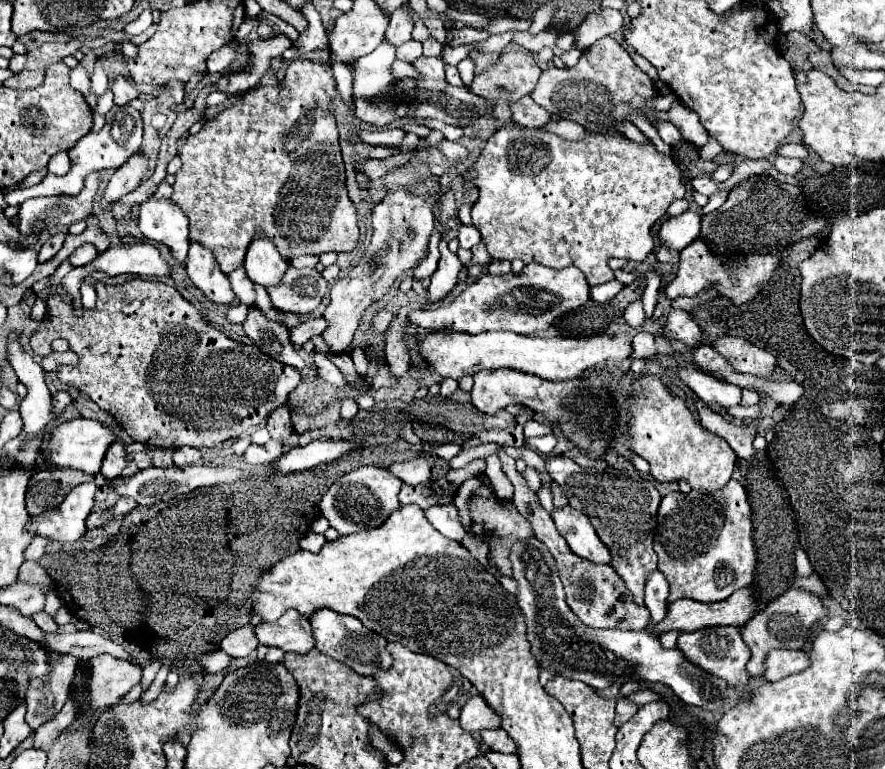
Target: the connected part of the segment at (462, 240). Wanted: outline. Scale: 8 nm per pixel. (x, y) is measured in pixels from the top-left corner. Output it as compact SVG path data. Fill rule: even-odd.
M461 226L457 238L459 238L459 248L467 248L469 250L481 240L481 234L479 234L479 230L475 226Z

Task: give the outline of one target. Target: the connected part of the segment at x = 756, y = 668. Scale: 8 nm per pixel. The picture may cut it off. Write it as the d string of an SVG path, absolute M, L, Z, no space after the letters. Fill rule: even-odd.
M791 588L789 592L785 592L777 600L769 602L761 612L757 612L741 628L741 636L747 642L747 646L751 648L751 658L747 662L747 672L751 676L761 676L765 654L771 648L801 648L811 634L811 626L825 616L827 616L827 608L823 606L823 602L817 596L807 594L799 588Z

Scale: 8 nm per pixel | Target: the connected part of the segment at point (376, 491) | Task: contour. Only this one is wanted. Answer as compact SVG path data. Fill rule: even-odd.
M357 468L343 478L339 478L321 498L321 514L327 518L327 522L341 534L355 534L359 530L367 528L377 528L381 526L391 512L399 508L399 488L401 480L393 476L387 468Z

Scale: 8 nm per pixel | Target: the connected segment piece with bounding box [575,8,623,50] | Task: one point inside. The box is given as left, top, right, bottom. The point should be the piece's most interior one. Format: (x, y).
(605, 23)

